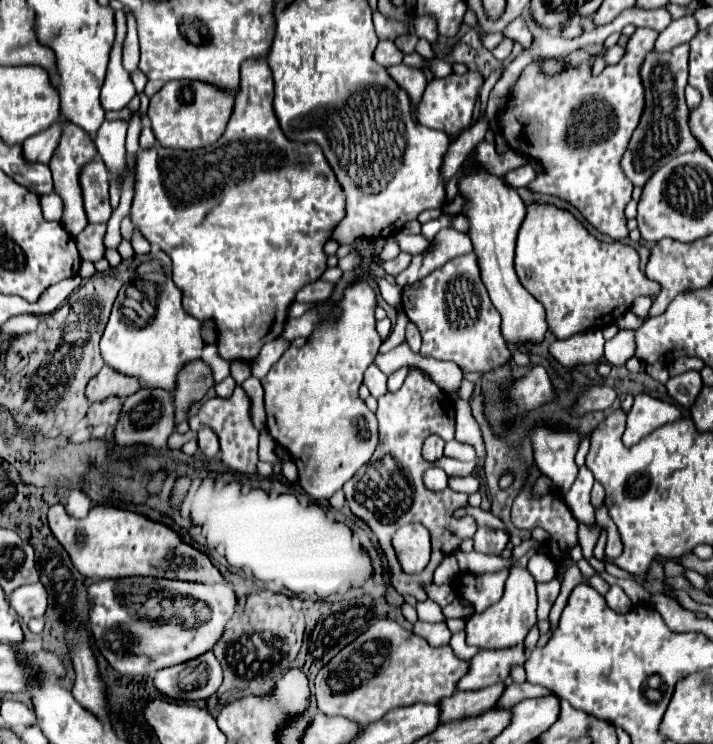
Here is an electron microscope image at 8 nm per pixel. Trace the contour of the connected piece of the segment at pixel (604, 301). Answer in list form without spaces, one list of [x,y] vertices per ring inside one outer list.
[[[531,202],[517,236],[515,270],[521,284],[545,306],[549,330],[559,338],[569,338],[577,332],[591,328],[597,322],[597,308],[617,308],[617,318],[625,314],[637,296],[655,298],[659,284],[649,280],[639,268],[639,254],[623,242],[599,242],[587,228],[569,212],[553,204]]]

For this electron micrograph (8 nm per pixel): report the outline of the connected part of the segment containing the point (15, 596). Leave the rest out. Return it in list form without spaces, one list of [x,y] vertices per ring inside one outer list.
[[[41,582],[23,585],[12,593],[9,604],[21,620],[41,618],[47,608],[45,588],[41,588]]]

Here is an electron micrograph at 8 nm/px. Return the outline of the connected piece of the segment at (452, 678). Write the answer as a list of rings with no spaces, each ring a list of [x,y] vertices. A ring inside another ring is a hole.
[[[379,620],[317,672],[315,702],[327,716],[343,716],[365,726],[383,718],[393,708],[417,702],[437,704],[455,692],[455,684],[467,668],[467,662],[461,662],[449,646],[433,648],[397,622]]]

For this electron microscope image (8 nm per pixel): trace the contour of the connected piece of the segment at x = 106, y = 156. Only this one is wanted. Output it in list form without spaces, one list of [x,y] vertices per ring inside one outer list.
[[[105,120],[95,136],[97,152],[103,158],[110,174],[109,194],[113,210],[119,204],[119,174],[125,168],[125,134],[127,134],[127,122]]]

